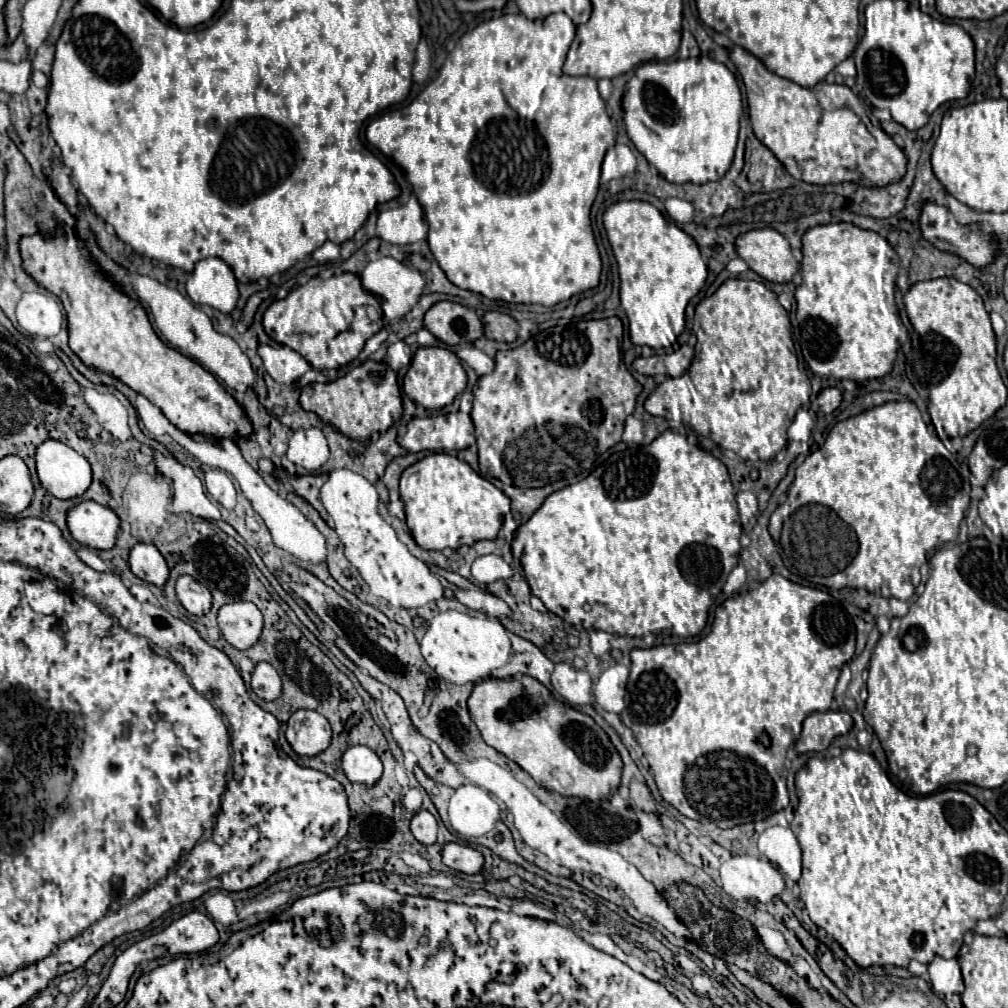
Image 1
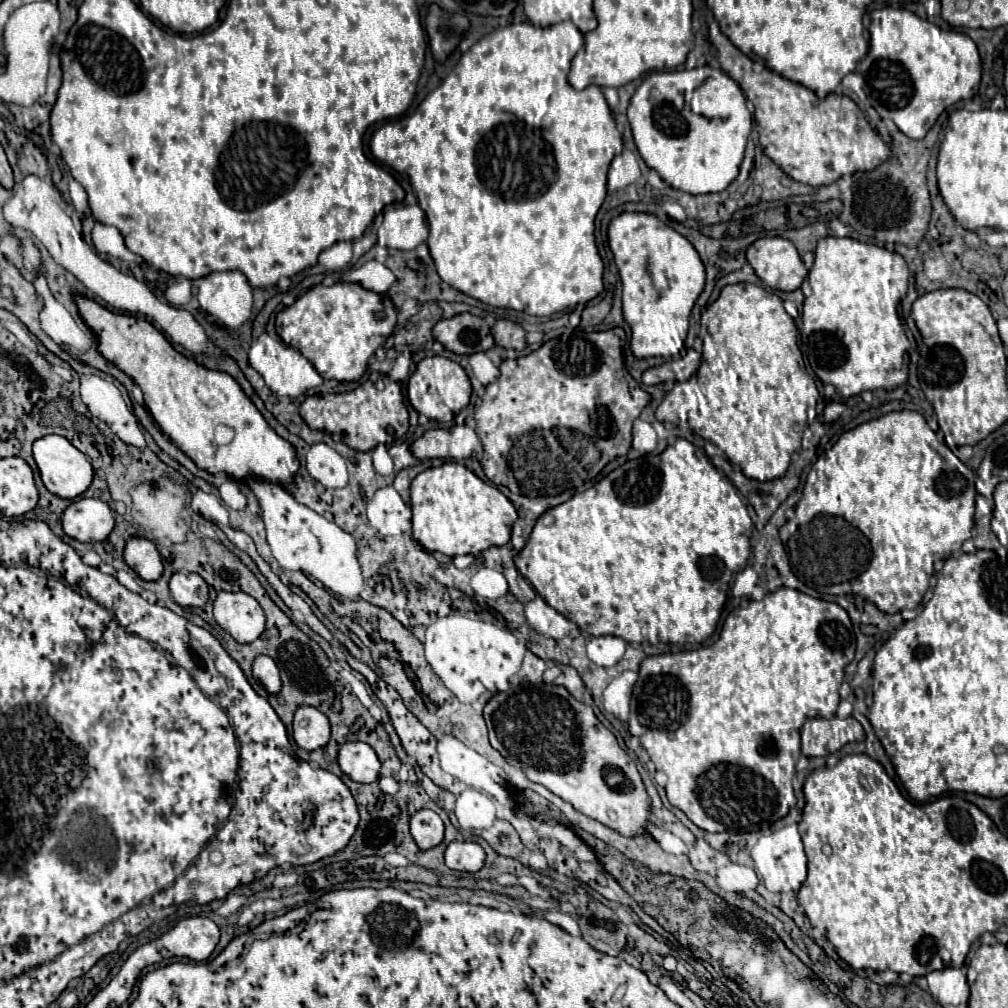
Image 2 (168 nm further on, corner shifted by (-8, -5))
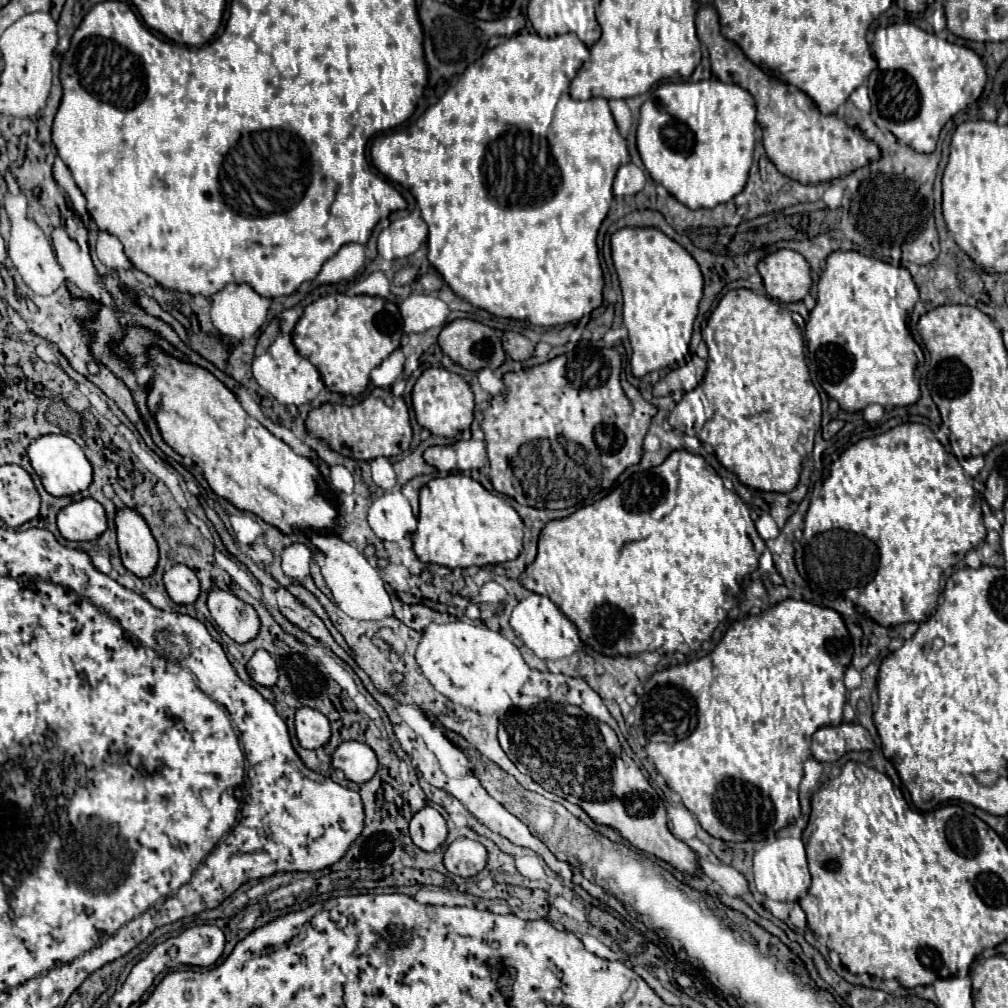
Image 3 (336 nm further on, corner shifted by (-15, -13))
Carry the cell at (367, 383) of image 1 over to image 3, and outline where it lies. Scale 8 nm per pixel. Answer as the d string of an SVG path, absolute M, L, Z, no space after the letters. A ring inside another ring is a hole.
M376 387L364 401L358 405L332 405L324 403L318 409L312 409L306 417L306 429L326 441L336 453L350 457L350 459L364 459L372 461L380 455L394 457L410 449L412 443L412 427L410 427L410 413L402 397L396 397L390 389Z

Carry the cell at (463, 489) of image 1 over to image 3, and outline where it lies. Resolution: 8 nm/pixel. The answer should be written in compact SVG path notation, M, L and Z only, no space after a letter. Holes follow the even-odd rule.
M464 473L436 477L420 491L418 529L414 533L414 551L420 561L466 569L470 565L486 567L516 559L522 549L524 523L503 495L484 489L476 479Z

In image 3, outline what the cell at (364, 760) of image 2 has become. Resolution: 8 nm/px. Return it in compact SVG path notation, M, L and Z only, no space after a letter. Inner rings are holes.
M348 741L340 745L332 755L334 769L344 771L348 781L354 783L366 783L370 781L378 771L378 759L376 753L358 741Z

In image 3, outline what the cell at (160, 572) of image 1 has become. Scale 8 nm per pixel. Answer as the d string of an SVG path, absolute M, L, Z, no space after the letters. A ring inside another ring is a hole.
M134 509L116 511L118 545L124 567L136 577L150 577L158 565L158 545L146 521Z

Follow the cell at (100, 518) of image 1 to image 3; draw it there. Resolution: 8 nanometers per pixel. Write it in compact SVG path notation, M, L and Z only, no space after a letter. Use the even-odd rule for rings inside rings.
M80 499L58 513L58 529L68 541L94 541L108 529L104 507L96 499Z

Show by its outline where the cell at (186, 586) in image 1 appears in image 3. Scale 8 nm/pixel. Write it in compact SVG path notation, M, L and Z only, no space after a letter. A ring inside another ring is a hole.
M174 565L164 573L164 585L170 599L178 605L192 605L200 597L200 581L186 565Z

